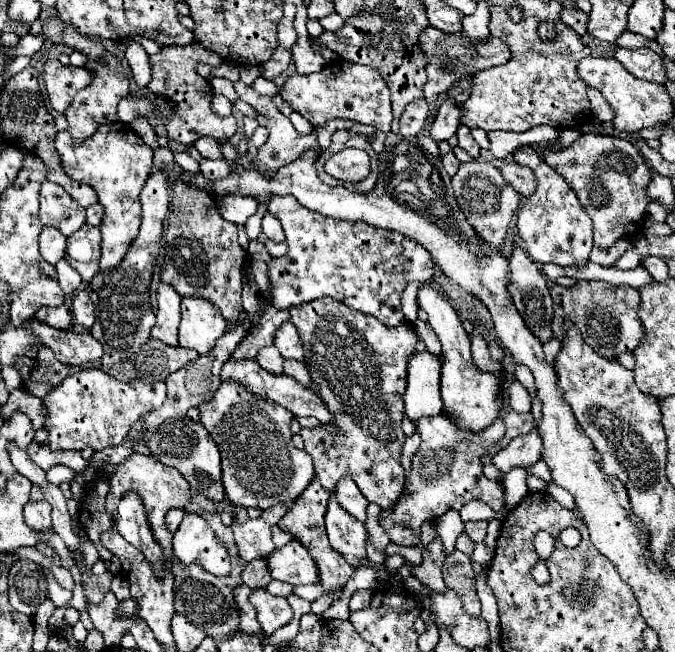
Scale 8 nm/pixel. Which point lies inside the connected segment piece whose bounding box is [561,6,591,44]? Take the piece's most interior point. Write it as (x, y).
(577, 19)

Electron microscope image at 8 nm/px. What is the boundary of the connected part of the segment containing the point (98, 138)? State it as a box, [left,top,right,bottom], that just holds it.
[55,122,153,270]

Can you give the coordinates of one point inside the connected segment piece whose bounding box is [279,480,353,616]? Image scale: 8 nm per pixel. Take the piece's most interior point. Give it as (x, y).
(304, 520)

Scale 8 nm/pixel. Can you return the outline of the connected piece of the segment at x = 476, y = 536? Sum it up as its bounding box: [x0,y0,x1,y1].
[465,522,487,542]

